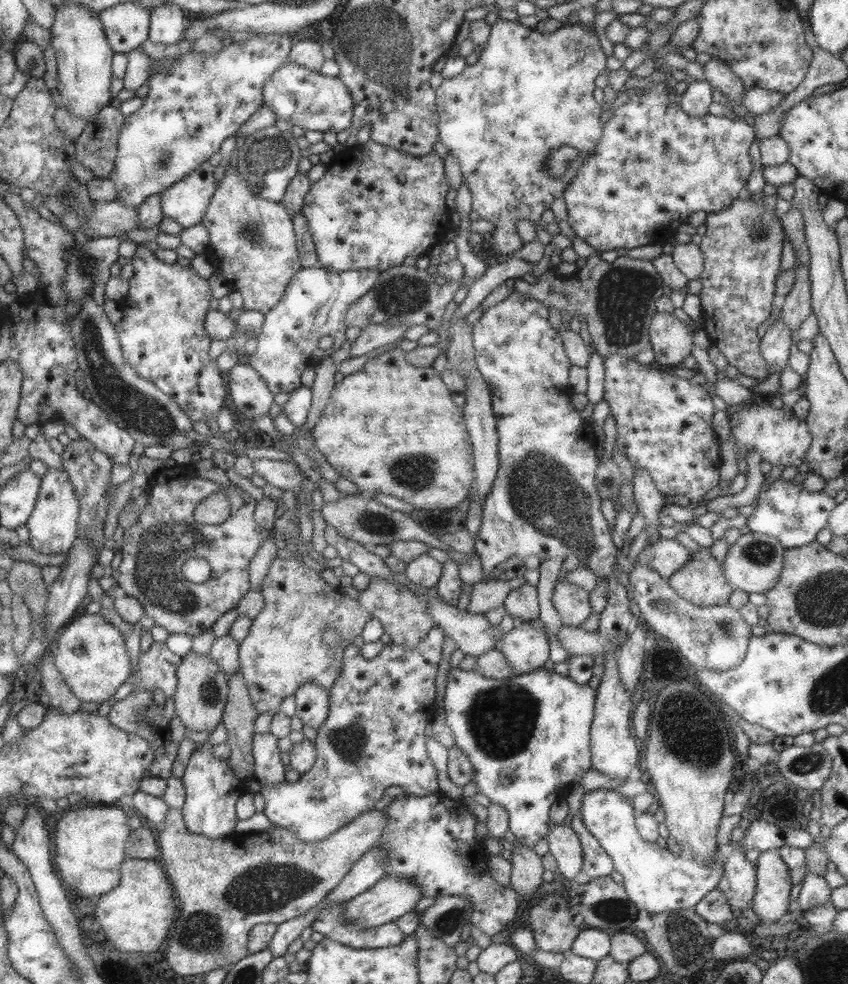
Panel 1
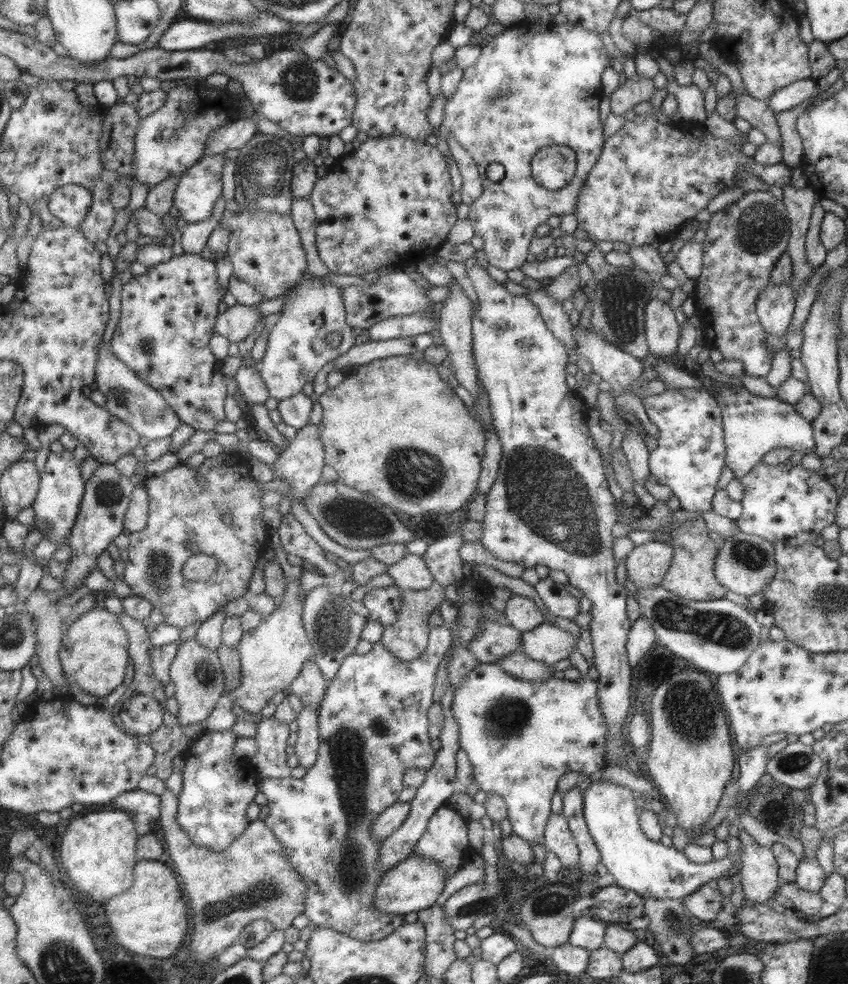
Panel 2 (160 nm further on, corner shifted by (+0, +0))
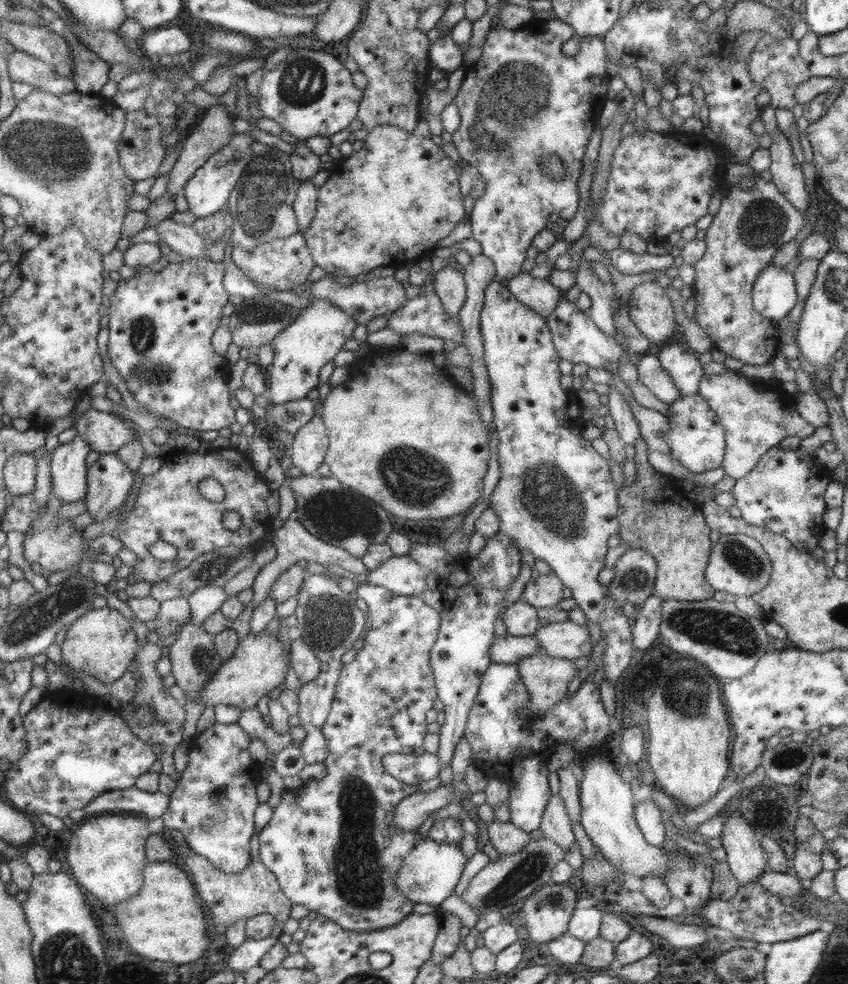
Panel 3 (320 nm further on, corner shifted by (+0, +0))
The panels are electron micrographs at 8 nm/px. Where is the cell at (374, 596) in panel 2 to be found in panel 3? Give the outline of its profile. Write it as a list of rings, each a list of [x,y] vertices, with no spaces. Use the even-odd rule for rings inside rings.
[[[358,583],[355,587],[353,595],[361,598],[367,606],[367,624],[366,630],[363,633],[363,647],[356,651],[352,661],[349,661],[347,665],[343,665],[340,668],[333,700],[330,704],[330,711],[326,716],[325,722],[322,724],[321,734],[323,734],[324,739],[327,741],[327,746],[324,748],[328,750],[325,760],[322,762],[325,765],[325,776],[321,780],[307,780],[302,783],[302,786],[297,788],[285,788],[283,794],[281,794],[279,804],[275,808],[272,808],[274,811],[269,822],[257,834],[255,846],[261,864],[275,876],[281,893],[292,904],[301,904],[308,911],[314,911],[317,916],[325,918],[327,921],[335,922],[337,926],[345,930],[363,933],[398,924],[403,918],[411,914],[414,906],[407,898],[403,898],[403,894],[399,894],[399,890],[395,888],[395,876],[399,872],[403,859],[413,850],[417,840],[415,840],[415,836],[411,831],[397,828],[392,820],[394,817],[394,807],[406,796],[417,792],[418,785],[405,784],[387,774],[382,765],[382,758],[386,754],[391,753],[418,755],[424,751],[422,740],[428,723],[426,721],[426,712],[432,709],[431,706],[433,706],[436,698],[436,687],[434,686],[433,673],[428,661],[428,652],[438,633],[440,612],[425,605],[421,595],[403,596],[402,594],[393,594],[385,587],[373,586],[367,583]]]

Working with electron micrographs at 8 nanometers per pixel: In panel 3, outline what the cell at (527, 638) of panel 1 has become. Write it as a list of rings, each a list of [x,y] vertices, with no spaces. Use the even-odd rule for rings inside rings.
[[[568,619],[539,626],[533,635],[539,641],[541,652],[555,658],[573,661],[592,650],[587,627]]]

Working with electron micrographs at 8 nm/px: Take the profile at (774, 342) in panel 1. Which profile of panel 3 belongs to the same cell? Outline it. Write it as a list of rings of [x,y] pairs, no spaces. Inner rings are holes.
[[[767,263],[752,284],[752,305],[763,318],[775,323],[795,306],[796,290],[789,268]]]

